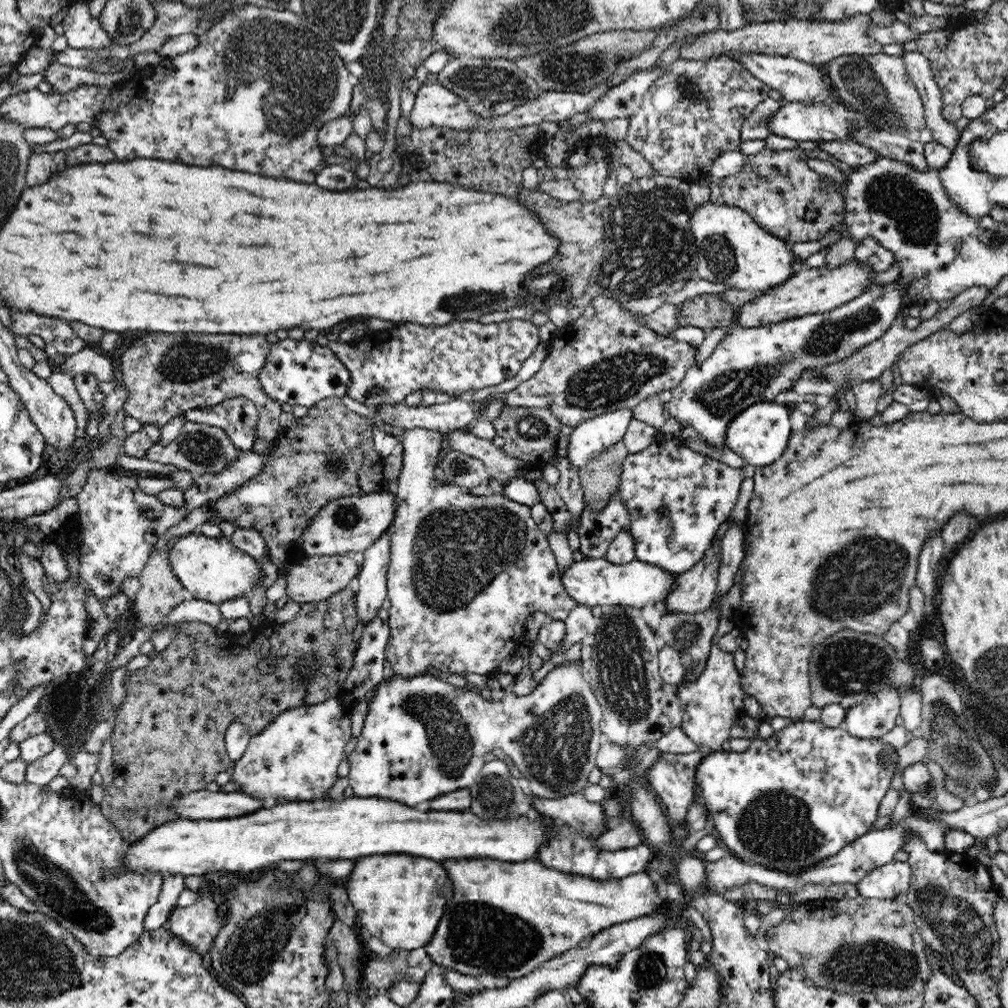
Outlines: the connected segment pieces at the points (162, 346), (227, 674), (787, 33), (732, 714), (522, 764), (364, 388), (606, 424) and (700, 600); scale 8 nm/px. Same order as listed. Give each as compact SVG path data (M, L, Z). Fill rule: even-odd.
M196 332L186 333L148 333L143 339L136 340L124 354L120 356L121 384L130 392L129 400L123 410L143 424L154 424L161 428L176 417L182 417L188 410L212 408L229 398L244 396L256 405L259 422L255 439L274 442L280 431L279 424L282 410L281 403L265 393L262 388L259 373L265 366L270 352L270 344L264 336L239 334L206 334Z
M352 580L350 584L346 585L346 588L343 588L338 594L330 596L329 599L318 602L301 603L301 611L296 614L292 620L282 624L282 630L278 628L278 634L276 633L274 636L270 636L270 624L268 624L266 628L255 628L251 626L249 631L246 631L242 635L231 634L230 631L219 632L218 627L206 621L183 621L182 623L175 624L175 634L174 637L171 638L171 642L167 648L154 655L146 667L136 669L133 674L129 676L128 681L123 684L124 690L127 691L127 698L122 702L115 714L115 728L112 735L114 768L116 769L116 775L124 777L126 784L124 784L124 787L121 789L124 791L122 794L112 794L112 796L118 796L118 798L104 796L104 800L102 800L102 804L99 804L99 806L104 815L120 830L122 838L125 838L127 844L140 842L142 839L146 839L153 831L156 831L158 827L180 820L180 813L174 809L175 801L179 797L185 797L196 791L206 789L209 783L216 780L220 772L226 772L233 767L233 762L228 758L226 747L223 746L222 741L228 725L232 724L233 720L238 719L240 723L244 723L244 725L248 727L250 738L252 738L253 736L260 735L278 715L288 710L301 707L302 705L314 706L322 701L328 700L330 697L336 697L342 693L341 687L345 683L352 668L355 650L357 649L352 641L352 633L358 621L355 607L355 596L358 587L358 581ZM264 657L270 657L276 661L276 671L272 672L272 674L261 674L257 669L257 664Z
M858 14L844 21L833 23L816 23L808 20L790 18L788 20L770 21L765 23L750 23L746 26L728 32L718 28L708 32L693 43L684 44L679 50L681 58L706 60L720 56L728 51L742 53L758 53L772 56L790 57L808 64L828 63L838 56L847 54L873 55L882 53L883 45L869 37L867 24L870 17Z
M713 644L701 675L689 683L682 680L677 687L683 710L681 729L684 734L698 745L720 750L723 742L730 739L732 724L744 711L743 700L746 697L741 687L740 672L734 666L733 654L724 652L717 644Z
M579 660L563 662L557 667L555 666L530 694L516 696L514 693L506 692L502 700L485 700L474 691L453 686L452 683L442 678L427 674L410 679L397 678L397 676L393 676L388 680L382 679L380 684L372 690L370 696L372 698L370 698L364 727L360 736L357 737L355 750L348 756L350 774L347 779L349 780L349 786L354 790L354 797L392 800L410 807L415 807L421 802L430 801L432 803L438 796L449 795L450 792L468 789L472 786L485 764L484 755L486 752L494 750L494 748L501 748L512 759L522 778L530 783L532 795L540 796L542 799L558 800L564 798L564 796L577 795L580 790L584 790L590 785L589 774L598 766L596 765L596 754L598 754L598 749L601 747L602 732L599 726L602 720L602 707L600 707L596 695L590 690L590 683L584 676L584 670Z
M462 320L446 324L445 327L420 327L418 324L401 324L391 329L380 329L368 332L361 340L350 343L341 341L328 342L327 349L338 354L345 367L352 376L352 384L348 395L369 409L380 408L383 404L398 404L410 392L432 388L442 394L458 396L468 390L480 390L486 386L502 384L504 380L514 378L524 364L524 360L531 356L540 344L538 327L530 321L506 320L496 324L481 324L474 320Z
M619 409L590 418L574 428L569 436L568 460L575 468L583 467L597 454L614 446L634 420L634 410Z
M709 551L690 570L678 574L678 588L665 600L669 614L704 612L710 607L717 592L717 572L722 554Z

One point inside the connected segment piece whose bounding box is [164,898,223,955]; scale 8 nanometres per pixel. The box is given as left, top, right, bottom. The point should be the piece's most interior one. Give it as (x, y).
(198, 924)

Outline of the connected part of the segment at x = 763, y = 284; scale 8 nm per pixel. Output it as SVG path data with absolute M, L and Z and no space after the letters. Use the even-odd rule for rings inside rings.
M709 199L704 204L698 205L694 214L690 217L689 227L699 251L695 275L702 280L723 283L731 289L749 290L759 294L784 284L784 281L796 275L793 267L796 261L803 265L801 260L792 253L790 242L766 232L766 229L756 224L754 219L744 209L731 207L724 202L717 203Z

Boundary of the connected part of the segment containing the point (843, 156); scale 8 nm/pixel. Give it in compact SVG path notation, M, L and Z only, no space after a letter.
M845 140L844 142L818 142L820 150L828 152L830 156L846 162L848 166L863 167L871 162L877 161L880 156L867 146L858 144L855 140Z

